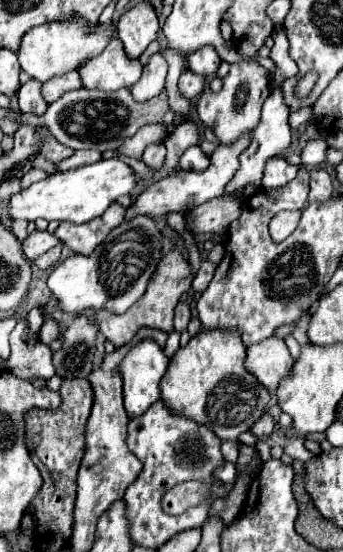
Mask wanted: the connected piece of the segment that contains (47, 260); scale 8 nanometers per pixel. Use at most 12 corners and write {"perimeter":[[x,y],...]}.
{"perimeter":[[60,246],[42,254],[34,264],[40,270],[52,268],[60,258]]}

